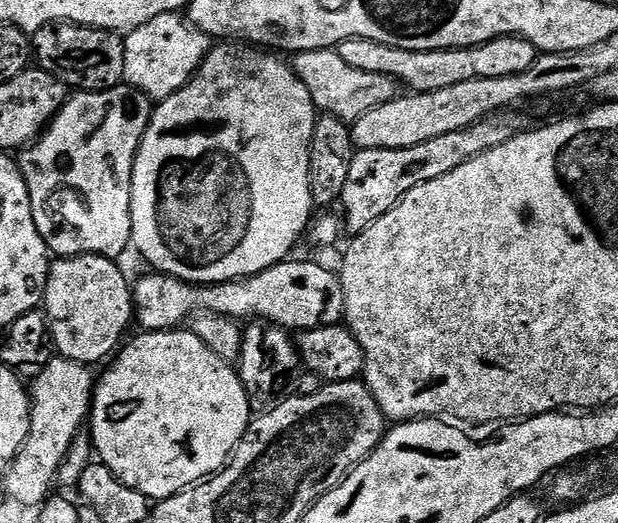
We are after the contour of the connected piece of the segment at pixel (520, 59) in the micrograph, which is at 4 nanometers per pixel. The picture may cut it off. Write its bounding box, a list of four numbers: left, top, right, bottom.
[336,38,540,94]

